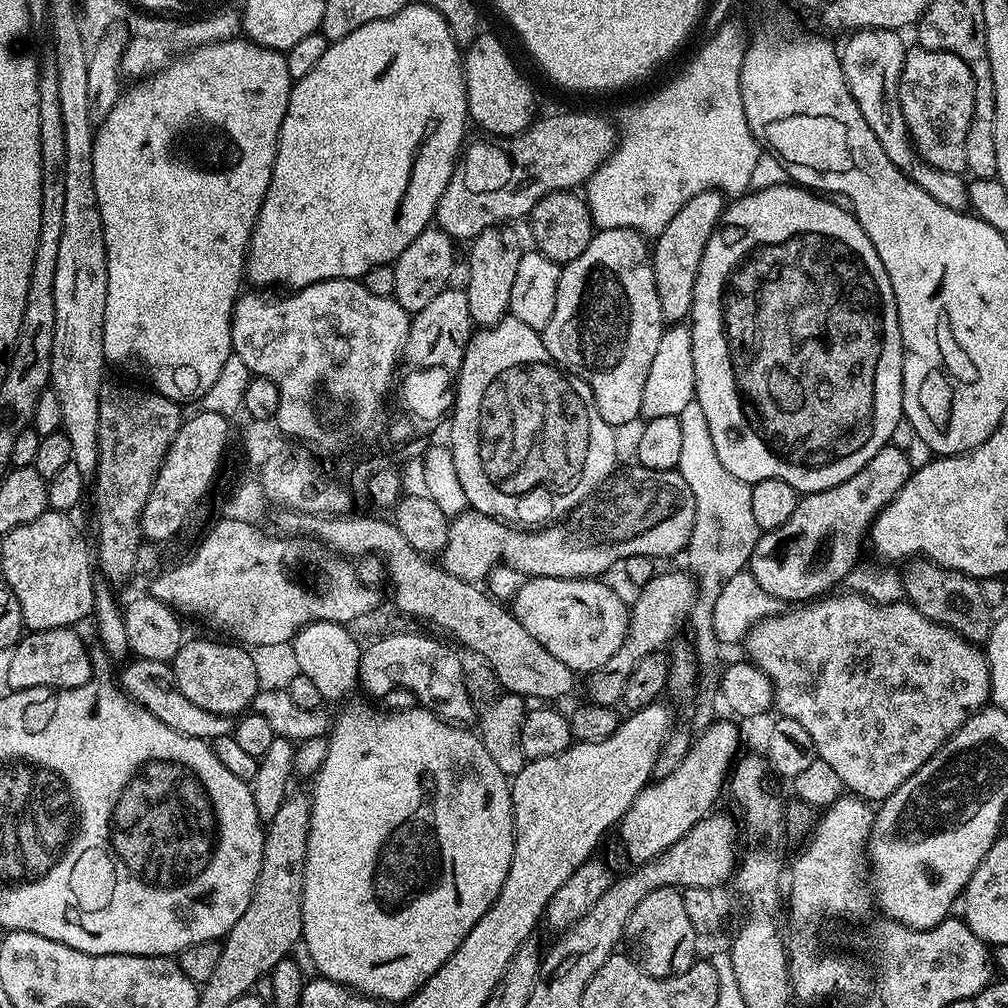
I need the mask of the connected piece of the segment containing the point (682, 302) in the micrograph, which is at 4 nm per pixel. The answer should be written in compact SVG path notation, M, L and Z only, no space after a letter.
M713 190L694 194L670 223L655 237L651 245L652 269L654 270L654 286L658 290L658 306L662 308L662 318L669 325L679 324L692 311L694 302L694 282L698 278L698 266L702 262L702 254L706 250L706 242L710 242L710 234L720 223L726 197L723 191Z

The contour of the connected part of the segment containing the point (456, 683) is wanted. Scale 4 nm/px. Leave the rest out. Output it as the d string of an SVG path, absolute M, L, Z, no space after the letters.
M392 632L374 641L369 648L365 647L360 653L359 687L365 688L372 696L388 696L395 688L404 687L416 695L415 703L419 707L429 708L449 724L471 725L477 719L477 709L468 697L464 664L459 656L461 653L451 643L432 636L419 636L416 632Z

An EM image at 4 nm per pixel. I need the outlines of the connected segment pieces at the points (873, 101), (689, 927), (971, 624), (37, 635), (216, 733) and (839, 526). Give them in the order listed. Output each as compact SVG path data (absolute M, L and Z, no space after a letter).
M862 28L853 31L847 37L849 40L845 42L844 48L842 44L840 52L840 65L846 78L846 86L854 102L858 102L862 118L866 118L870 130L874 130L874 138L882 142L886 158L890 158L890 162L894 162L894 166L898 166L898 170L905 172L914 183L922 186L922 190L926 190L926 194L930 194L934 202L946 206L946 210L963 212L968 208L968 185L965 177L958 172L938 170L925 164L917 157L916 149L912 146L912 137L908 134L898 98L898 86L906 51L906 43L904 44L900 36L903 35L899 31L890 28Z
M663 888L646 894L646 898L642 898L642 902L638 902L634 914L630 914L628 919L626 944L632 947L630 949L631 955L640 965L640 969L651 976L677 976L686 970L690 970L690 966L696 963L698 959L696 943L698 943L698 937L689 916L686 914L684 897L675 888Z
M913 558L903 565L902 577L907 603L913 604L926 618L954 630L973 642L987 641L992 632L994 610L986 604L981 581L975 576L952 572L932 560Z
M75 627L29 631L21 636L7 657L8 669L4 672L7 687L13 692L31 688L73 688L82 686L92 676L89 645L84 644Z
M132 658L124 666L125 668L121 672L119 669L118 672L120 689L131 700L138 702L146 710L150 710L150 714L154 714L154 718L166 722L166 726L170 726L170 730L178 730L178 734L186 734L190 738L209 742L232 734L233 717L210 714L210 710L202 710L200 706L194 706L194 702L190 702L190 698L186 698L186 694L182 694L176 689L175 683L169 682L167 679L165 679L166 681L160 680L162 666L158 662Z
M888 443L882 450L878 450L878 454L874 454L874 458L870 458L870 462L866 462L866 466L862 466L862 470L858 470L858 474L854 474L854 478L846 478L846 482L830 490L801 495L797 499L794 514L790 514L787 522L782 522L782 526L774 530L760 533L747 567L747 571L752 572L758 580L758 585L781 602L811 602L831 593L835 584L843 585L847 575L861 559L860 547L863 544L865 547L866 537L876 516L912 477L914 464L908 461L908 455L905 449L895 448L893 444Z

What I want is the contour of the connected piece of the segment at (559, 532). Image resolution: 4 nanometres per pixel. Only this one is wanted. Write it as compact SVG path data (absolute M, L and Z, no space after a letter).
M631 467L625 472L617 471L599 491L587 497L568 519L541 527L539 530L525 530L519 526L505 524L503 520L495 520L481 512L461 512L448 525L448 537L442 553L444 571L454 574L454 578L480 582L491 574L493 568L504 565L524 578L549 576L582 580L603 577L607 568L612 568L615 564L617 567L631 556L661 558L660 556L676 556L679 552L681 555L687 549L696 513L694 494L690 494L686 478L682 478L679 470Z

